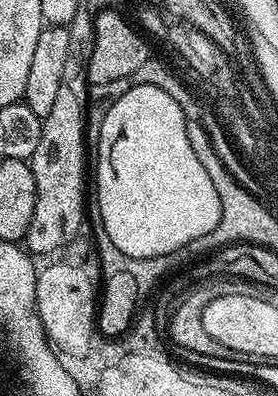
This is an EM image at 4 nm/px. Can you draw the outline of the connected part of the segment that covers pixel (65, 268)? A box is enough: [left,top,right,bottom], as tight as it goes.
[36,262,96,358]

